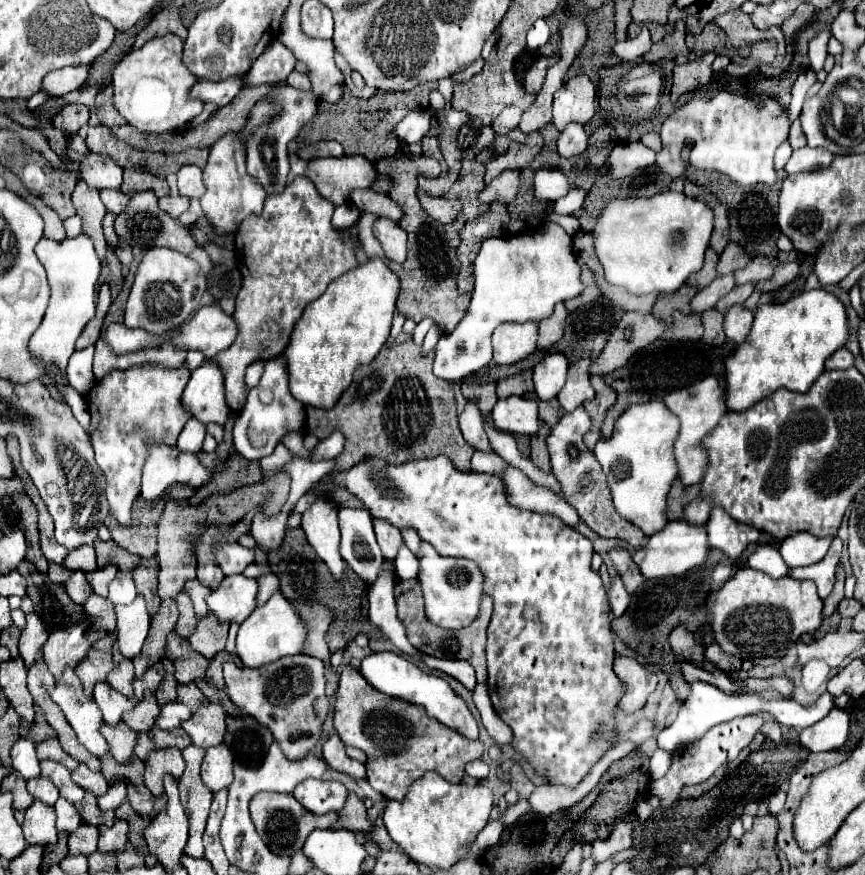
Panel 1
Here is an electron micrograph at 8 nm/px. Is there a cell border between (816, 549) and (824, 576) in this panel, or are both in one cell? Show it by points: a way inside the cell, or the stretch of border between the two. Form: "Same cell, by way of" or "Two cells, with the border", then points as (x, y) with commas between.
Two cells, with the border (790, 568), (804, 567), (821, 562), (832, 545), (833, 537)

